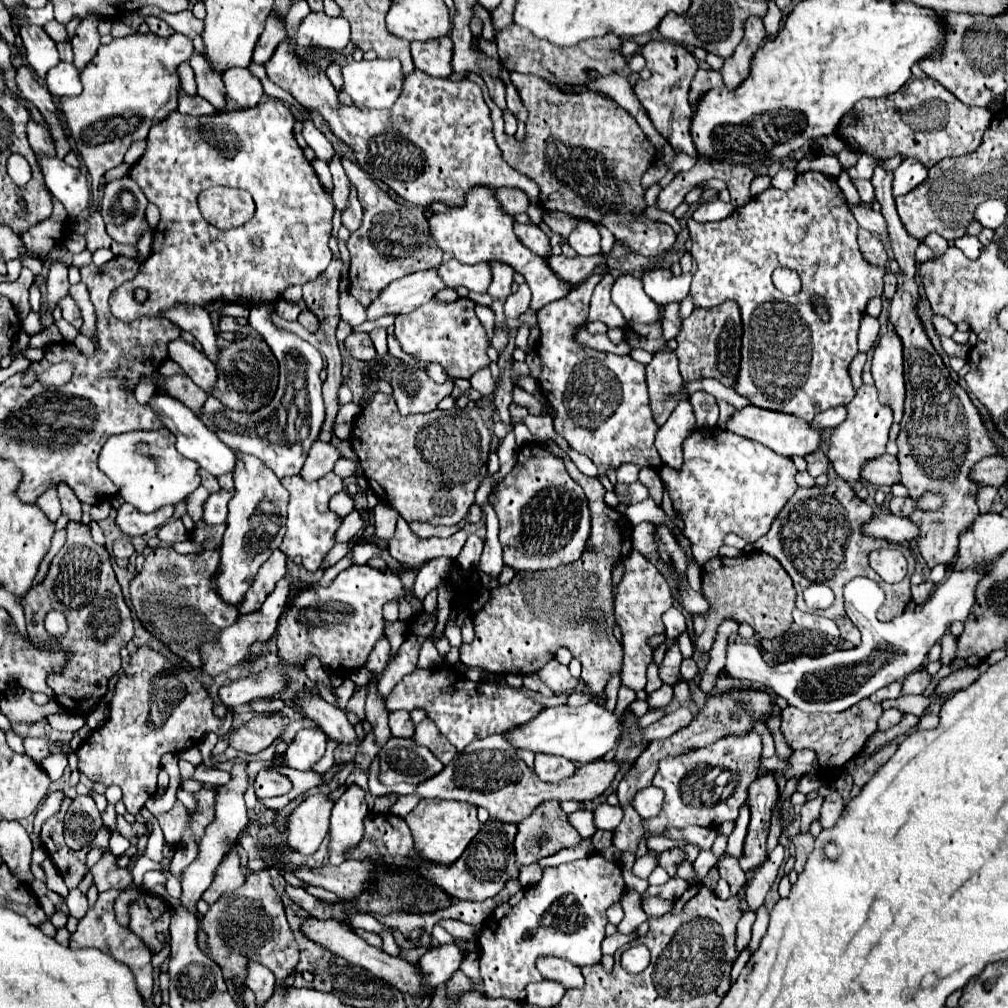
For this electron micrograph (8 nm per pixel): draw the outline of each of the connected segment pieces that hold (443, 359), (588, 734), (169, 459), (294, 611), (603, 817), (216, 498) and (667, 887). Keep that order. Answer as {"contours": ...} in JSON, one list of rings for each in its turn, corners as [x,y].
{"contours":[[[[432,297],[426,305],[420,305],[412,313],[398,315],[394,335],[400,341],[402,349],[414,355],[422,365],[434,361],[440,363],[450,377],[470,379],[478,369],[490,363],[486,355],[486,347],[488,347],[486,331],[474,313],[474,307],[476,303],[470,301],[468,297],[452,303],[438,301],[436,297]]],[[[588,701],[580,707],[548,707],[540,711],[536,717],[532,717],[526,723],[514,725],[506,729],[502,735],[514,749],[526,749],[534,755],[546,753],[546,755],[560,755],[574,763],[592,763],[602,759],[616,743],[618,737],[622,737],[626,731],[624,721],[618,719],[612,711],[606,711],[600,703]]],[[[168,429],[130,431],[112,435],[98,459],[100,469],[114,481],[118,495],[140,513],[152,513],[164,505],[178,505],[200,487],[198,463],[182,457],[174,447],[174,435]]],[[[352,565],[350,569],[342,571],[328,587],[308,585],[304,589],[296,589],[290,595],[290,603],[284,607],[276,637],[278,637],[278,659],[280,665],[304,671],[304,665],[310,657],[318,657],[326,673],[346,673],[354,667],[364,667],[368,655],[372,653],[374,645],[384,637],[384,619],[382,619],[382,605],[406,595],[400,579],[390,571],[376,571],[368,565]]],[[[602,803],[594,811],[594,825],[596,825],[596,829],[614,831],[620,821],[622,821],[622,809],[620,807],[612,807],[608,803]]],[[[220,489],[218,493],[212,493],[204,505],[204,521],[210,525],[224,523],[228,515],[228,501],[232,495],[234,495],[234,489],[232,491]]],[[[672,877],[668,883],[664,883],[664,885],[658,885],[658,887],[648,887],[644,893],[642,893],[642,901],[644,899],[648,899],[648,897],[662,897],[662,899],[670,899],[670,901],[674,901],[674,899],[678,899],[682,893],[684,893],[684,887],[686,887],[686,883],[680,879],[680,877]]]]}

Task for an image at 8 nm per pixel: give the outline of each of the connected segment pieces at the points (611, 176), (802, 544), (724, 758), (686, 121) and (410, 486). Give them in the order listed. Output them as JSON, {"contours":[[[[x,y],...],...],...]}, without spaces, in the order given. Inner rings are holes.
{"contours":[[[[512,73],[512,83],[522,99],[522,103],[528,109],[528,133],[526,141],[518,143],[512,149],[512,157],[506,161],[518,169],[520,173],[526,173],[530,179],[534,179],[540,187],[540,203],[546,211],[566,211],[576,217],[588,217],[596,223],[606,225],[618,241],[634,249],[642,255],[654,255],[662,257],[666,251],[672,251],[676,243],[676,233],[670,225],[648,221],[640,217],[640,211],[644,209],[644,189],[640,185],[640,177],[648,171],[648,167],[656,159],[656,149],[648,143],[638,123],[630,117],[628,111],[618,107],[616,103],[600,97],[598,93],[564,93],[556,85],[534,77],[534,75],[522,75]]],[[[836,477],[834,481],[828,481],[828,485],[824,485],[824,487],[818,487],[818,485],[810,487],[810,489],[800,487],[794,493],[794,497],[790,497],[790,501],[784,505],[782,513],[776,517],[770,533],[766,533],[766,537],[760,537],[754,543],[754,547],[758,551],[764,551],[764,553],[770,553],[772,557],[776,557],[782,563],[782,567],[788,571],[788,575],[792,577],[794,587],[798,591],[798,597],[796,597],[798,609],[806,609],[802,593],[812,583],[828,585],[834,591],[836,601],[832,603],[830,609],[822,611],[822,615],[830,617],[838,625],[840,637],[850,641],[852,645],[860,643],[860,631],[848,619],[844,605],[842,605],[842,589],[852,577],[858,577],[858,575],[870,577],[870,579],[876,579],[884,587],[886,603],[878,611],[880,621],[892,621],[894,617],[902,615],[906,605],[912,599],[912,595],[910,595],[910,575],[914,573],[912,551],[898,543],[864,537],[860,527],[870,517],[872,517],[872,507],[866,501],[862,501],[846,481]],[[874,549],[898,549],[900,553],[904,553],[904,557],[908,559],[908,575],[896,585],[888,585],[882,579],[878,579],[876,571],[868,563],[868,555]]],[[[750,731],[744,735],[726,735],[708,747],[690,749],[680,755],[668,755],[660,761],[660,769],[652,785],[664,789],[664,807],[658,817],[648,819],[646,829],[662,833],[668,827],[700,825],[716,829],[724,821],[736,821],[740,807],[748,801],[748,785],[760,773],[762,741]]],[[[650,41],[642,47],[642,57],[646,59],[646,67],[652,71],[652,77],[646,81],[638,81],[634,85],[634,93],[640,99],[640,103],[646,107],[650,119],[654,121],[658,133],[672,145],[676,153],[686,153],[694,159],[698,159],[698,151],[694,149],[692,137],[690,137],[690,83],[694,79],[694,73],[698,69],[698,63],[690,51],[686,51],[678,43],[670,41]]],[[[374,393],[354,421],[352,447],[358,453],[370,489],[390,503],[404,519],[430,525],[460,523],[482,481],[492,433],[478,409],[448,409],[402,417],[394,397]]]]}

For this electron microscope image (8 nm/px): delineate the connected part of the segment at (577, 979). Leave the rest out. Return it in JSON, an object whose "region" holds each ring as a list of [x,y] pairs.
{"region":[[[542,957],[538,959],[538,971],[544,979],[558,981],[566,989],[582,989],[584,987],[584,975],[580,967],[570,965],[568,961],[556,959],[556,957]]]}

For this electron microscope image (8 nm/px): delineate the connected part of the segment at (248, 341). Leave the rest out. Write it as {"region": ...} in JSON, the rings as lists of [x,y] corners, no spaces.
{"region":[[[244,337],[234,341],[230,347],[224,347],[216,369],[218,369],[218,393],[214,393],[214,397],[234,411],[254,413],[268,405],[276,393],[278,363],[266,341],[260,337]]]}

